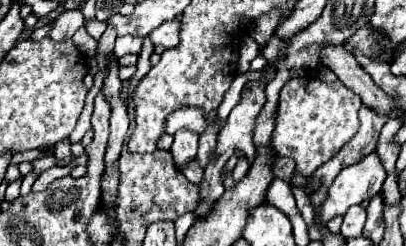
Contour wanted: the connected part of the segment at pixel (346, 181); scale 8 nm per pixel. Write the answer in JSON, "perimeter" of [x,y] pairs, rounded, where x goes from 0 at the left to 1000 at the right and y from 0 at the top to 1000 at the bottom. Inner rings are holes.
{"perimeter":[[[926,614],[892,638],[877,671],[847,679],[813,752],[808,809],[793,825],[793,898],[803,907],[823,874],[847,874],[857,841],[882,833],[897,809],[916,809],[926,785],[936,785],[946,728],[951,687]]]}

